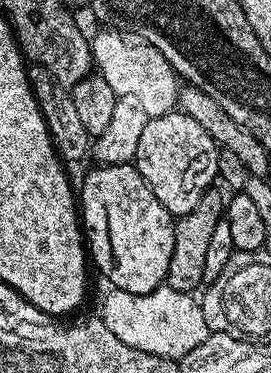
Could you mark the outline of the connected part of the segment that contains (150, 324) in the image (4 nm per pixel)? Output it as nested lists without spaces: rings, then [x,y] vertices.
[[[166,285],[144,295],[118,289],[110,293],[112,295],[103,303],[103,324],[133,349],[158,357],[181,357],[209,337],[205,313],[194,294],[175,291]]]

